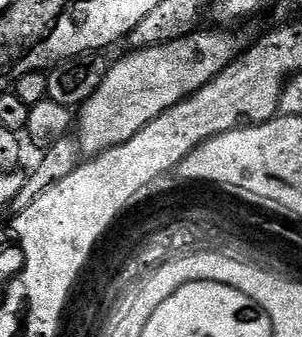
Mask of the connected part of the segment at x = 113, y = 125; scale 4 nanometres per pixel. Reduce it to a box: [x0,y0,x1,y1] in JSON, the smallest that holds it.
[76,32,236,154]

